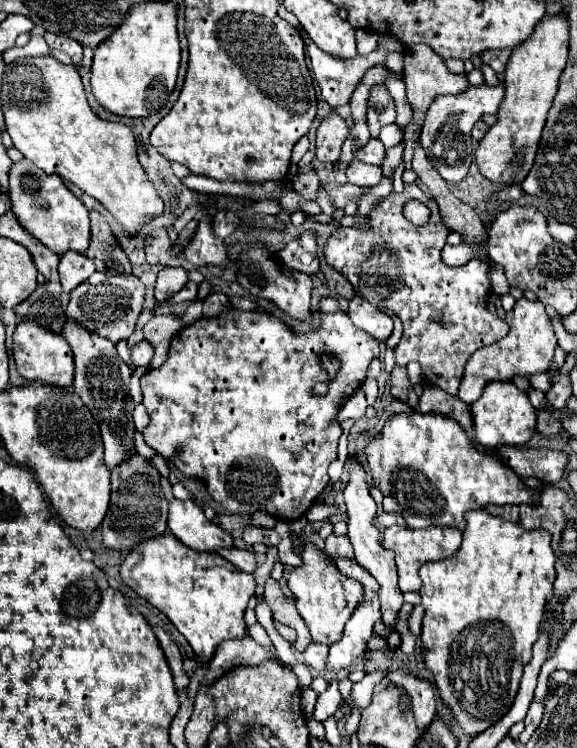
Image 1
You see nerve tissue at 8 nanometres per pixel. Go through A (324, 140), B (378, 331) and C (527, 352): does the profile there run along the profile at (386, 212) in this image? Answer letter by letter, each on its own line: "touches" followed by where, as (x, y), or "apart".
A: apart
B: touches (367, 301)
C: touches (479, 349)

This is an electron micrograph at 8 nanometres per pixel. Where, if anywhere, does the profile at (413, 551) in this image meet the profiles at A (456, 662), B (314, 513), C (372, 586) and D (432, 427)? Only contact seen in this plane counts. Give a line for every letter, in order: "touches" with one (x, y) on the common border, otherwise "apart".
A: touches (437, 560)
B: apart
C: apart
D: touches (435, 525)

